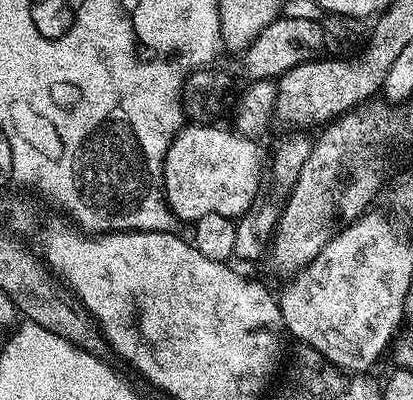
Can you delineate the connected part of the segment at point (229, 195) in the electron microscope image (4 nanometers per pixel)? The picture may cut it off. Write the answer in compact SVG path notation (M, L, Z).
M187 124L171 141L163 161L163 186L168 205L176 219L184 218L193 224L209 212L238 219L240 214L254 206L260 197L259 185L263 182L263 150L254 137L247 137L234 129L222 130L221 125Z

